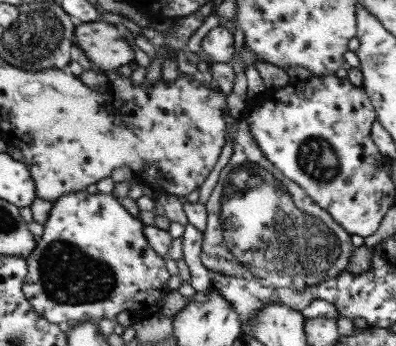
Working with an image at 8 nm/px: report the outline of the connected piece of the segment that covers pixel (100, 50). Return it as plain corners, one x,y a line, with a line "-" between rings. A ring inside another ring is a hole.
100,19
77,24
76,45
93,64
110,75
116,72
118,67
135,61
135,51
119,30
119,26

